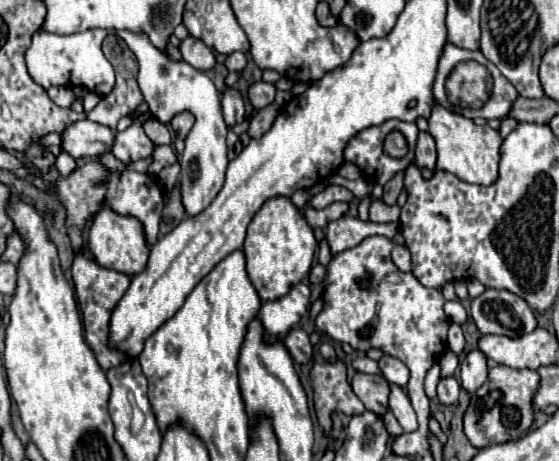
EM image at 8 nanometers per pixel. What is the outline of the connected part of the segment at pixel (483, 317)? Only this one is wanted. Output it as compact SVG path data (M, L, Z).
M487 288L471 300L471 316L481 334L521 336L537 328L535 312L527 302L509 290Z

